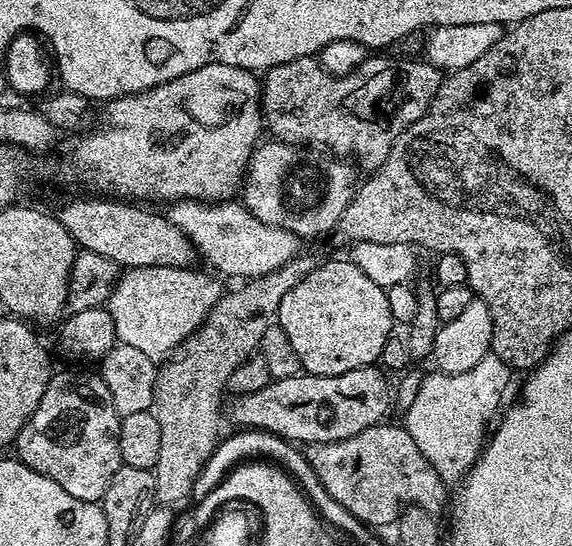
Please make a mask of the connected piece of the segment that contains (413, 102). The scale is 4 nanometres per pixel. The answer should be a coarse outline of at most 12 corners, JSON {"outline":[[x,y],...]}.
{"outline":[[376,53],[345,75],[312,57],[262,75],[281,143],[388,160],[442,73]]}

